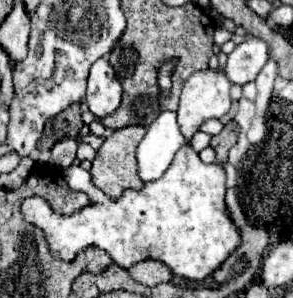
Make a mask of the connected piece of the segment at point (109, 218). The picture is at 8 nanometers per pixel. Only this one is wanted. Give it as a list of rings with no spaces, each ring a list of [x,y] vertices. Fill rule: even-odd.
[[[183,148],[175,154],[171,166],[165,170],[165,174],[159,180],[145,182],[141,190],[127,188],[119,198],[107,196],[103,190],[99,190],[91,182],[91,174],[83,170],[81,166],[71,165],[63,171],[63,175],[69,187],[79,192],[85,192],[89,196],[89,204],[81,208],[79,212],[73,212],[69,216],[53,212],[53,208],[41,198],[41,196],[29,196],[21,204],[23,216],[37,228],[43,230],[47,246],[51,254],[57,260],[71,262],[77,258],[77,254],[89,246],[97,246],[99,250],[107,252],[121,268],[131,268],[137,262],[143,260],[157,260],[163,262],[165,266],[171,268],[173,274],[189,278],[189,280],[205,280],[213,270],[223,264],[223,260],[237,248],[241,242],[241,236],[237,228],[233,226],[229,214],[227,214],[227,204],[225,204],[225,170],[217,162],[205,164],[197,152],[183,152]]]

